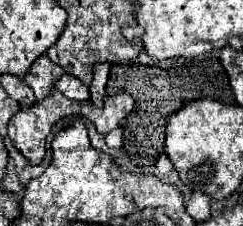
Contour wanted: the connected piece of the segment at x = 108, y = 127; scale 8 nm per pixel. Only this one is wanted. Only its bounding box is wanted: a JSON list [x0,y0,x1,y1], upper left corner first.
[87,93,133,135]

